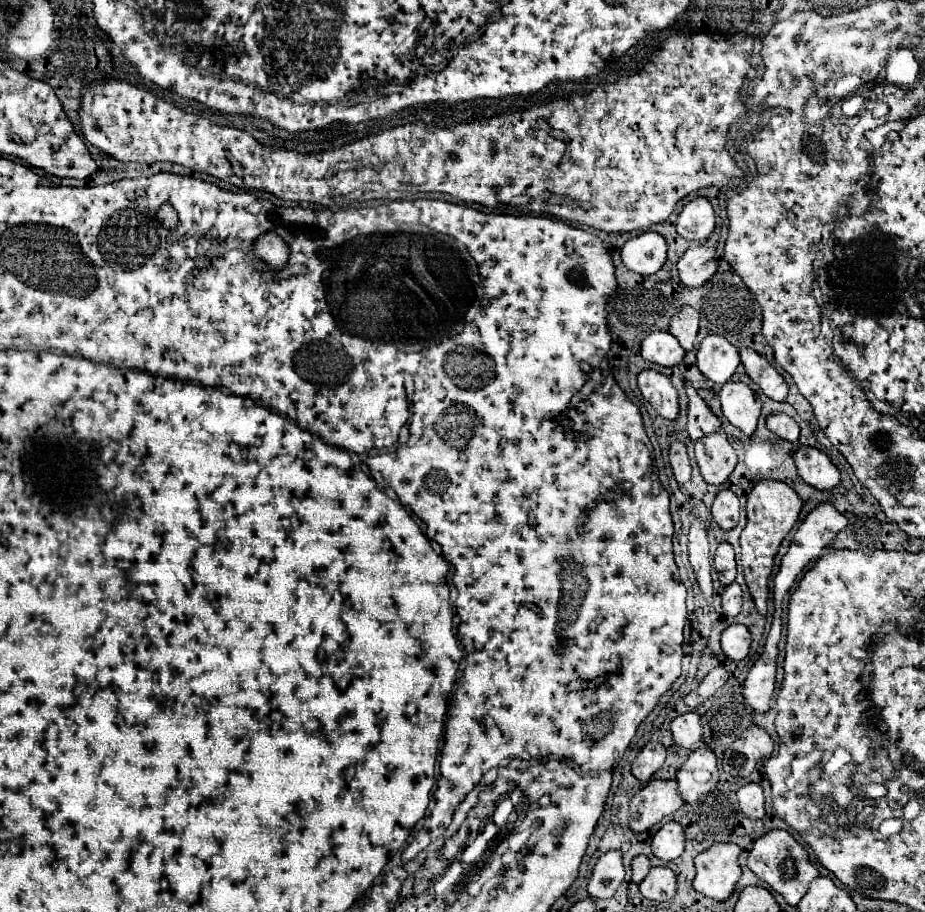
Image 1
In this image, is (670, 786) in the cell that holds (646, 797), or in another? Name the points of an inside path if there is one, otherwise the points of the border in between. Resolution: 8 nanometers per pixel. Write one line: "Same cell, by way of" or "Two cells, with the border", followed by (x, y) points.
Same cell, by way of (658, 792)

